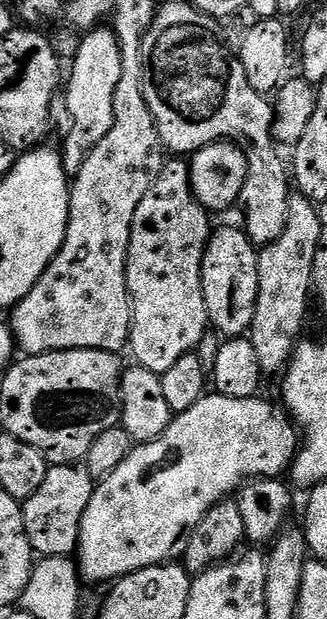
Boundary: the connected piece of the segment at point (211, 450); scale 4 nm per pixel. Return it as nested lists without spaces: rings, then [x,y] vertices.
[[[215,393],[205,394],[204,399],[198,401],[198,405],[194,405],[180,415],[175,416],[172,424],[166,429],[166,433],[162,433],[162,437],[158,437],[149,443],[133,446],[130,457],[126,457],[126,461],[122,461],[122,465],[118,465],[118,469],[114,469],[114,473],[110,473],[106,478],[96,483],[96,492],[90,497],[90,505],[86,505],[86,513],[82,517],[80,540],[76,546],[75,554],[75,558],[78,560],[78,570],[87,582],[89,579],[92,583],[105,583],[105,585],[108,585],[117,579],[121,579],[123,575],[129,575],[138,569],[146,569],[150,565],[179,560],[186,553],[191,535],[198,529],[199,522],[206,517],[206,513],[210,512],[215,503],[229,498],[237,488],[247,483],[249,479],[275,479],[283,476],[291,468],[292,461],[295,459],[296,452],[302,443],[298,428],[283,406],[276,404],[275,407],[270,400],[264,398],[239,399],[238,397],[226,397]]]

